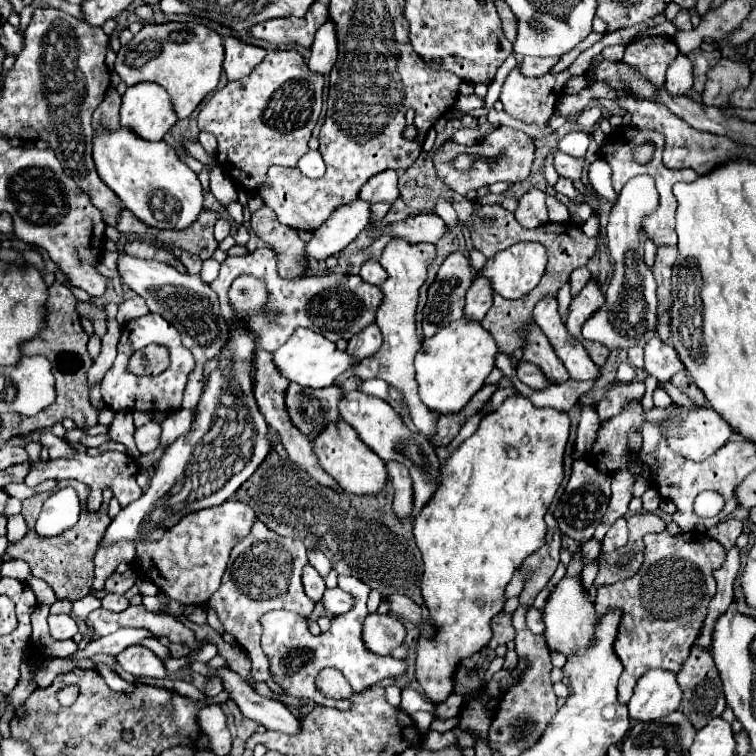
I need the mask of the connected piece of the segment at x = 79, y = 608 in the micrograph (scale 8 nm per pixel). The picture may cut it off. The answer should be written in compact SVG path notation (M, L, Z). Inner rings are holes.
M87 595L87 597L83 597L83 599L79 599L79 601L73 603L73 615L79 617L81 621L85 621L87 615L91 611L99 609L99 607L101 607L101 601L97 597L93 597L93 595Z

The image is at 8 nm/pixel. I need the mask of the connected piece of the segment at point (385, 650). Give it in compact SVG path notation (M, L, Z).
M391 613L368 614L363 624L363 643L377 655L389 655L405 641L405 627Z

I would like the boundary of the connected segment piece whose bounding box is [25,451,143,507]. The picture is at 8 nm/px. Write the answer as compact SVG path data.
M105 451L97 457L89 457L87 453L79 453L77 457L73 459L49 459L47 463L43 461L37 461L37 463L31 463L31 469L29 469L29 475L25 477L25 485L29 487L35 487L37 483L45 481L45 479L77 479L77 481L83 481L85 485L91 487L91 495L89 495L89 507L99 507L99 501L101 501L101 491L107 487L113 491L113 495L119 499L121 507L129 505L131 501L139 499L143 495L143 489L137 485L135 477L139 473L139 463L127 455L127 453L119 453L119 451Z

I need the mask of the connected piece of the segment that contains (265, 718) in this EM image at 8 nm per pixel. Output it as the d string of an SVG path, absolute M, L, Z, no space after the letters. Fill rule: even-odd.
M193 661L191 669L209 677L209 675L219 675L223 679L225 691L231 693L233 701L239 705L239 709L243 711L245 717L265 725L267 729L285 733L285 735L297 735L301 731L299 721L293 717L293 713L279 701L275 699L265 699L261 695L257 695L245 679L241 679L237 673L233 673L229 667L221 667L221 669L209 669L205 663Z

